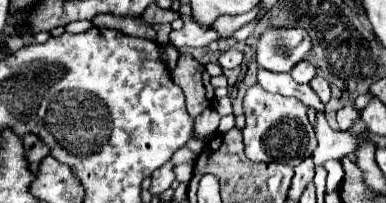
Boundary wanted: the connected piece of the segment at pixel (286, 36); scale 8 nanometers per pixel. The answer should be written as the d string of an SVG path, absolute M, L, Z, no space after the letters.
M266 29L258 43L258 65L266 71L288 73L308 57L310 45L304 29Z

